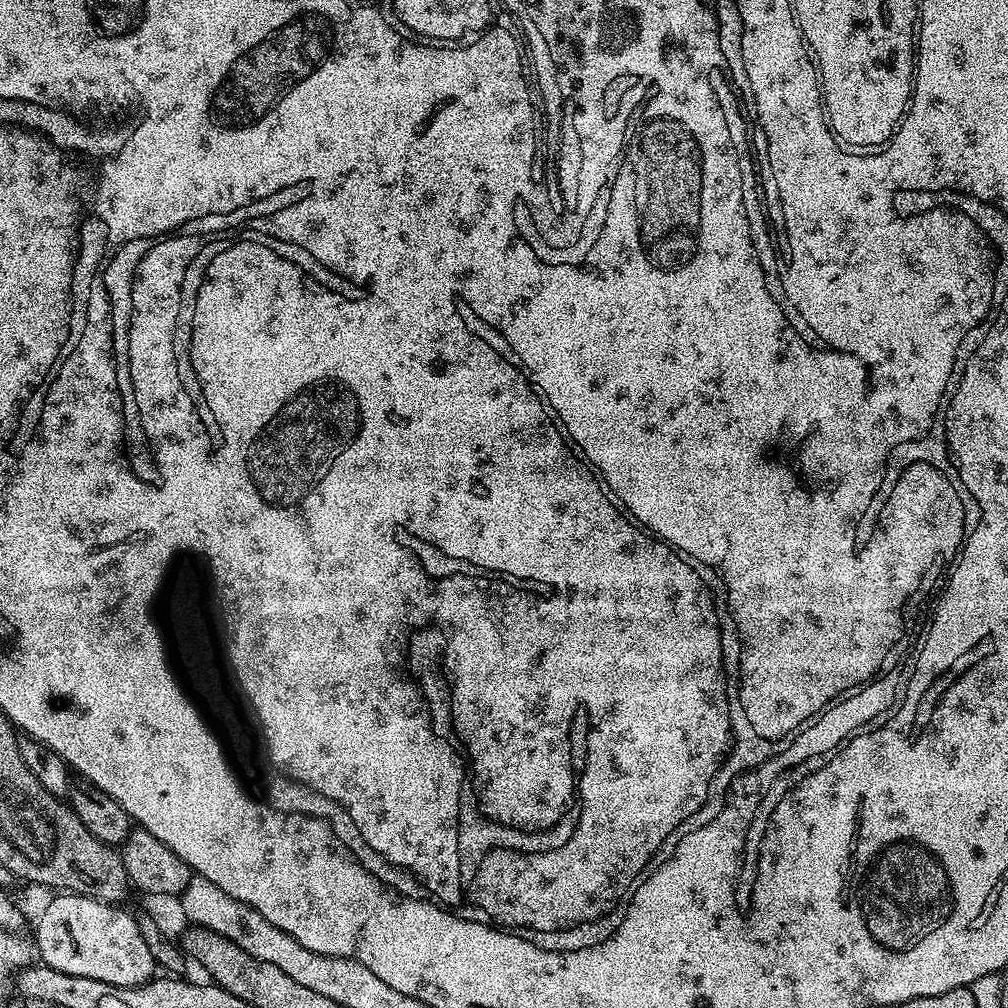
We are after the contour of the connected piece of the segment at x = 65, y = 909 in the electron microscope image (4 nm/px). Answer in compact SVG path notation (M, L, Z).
M56 894L36 924L34 948L39 959L62 974L94 978L119 988L147 984L157 971L150 949L142 938L133 913L89 896Z

